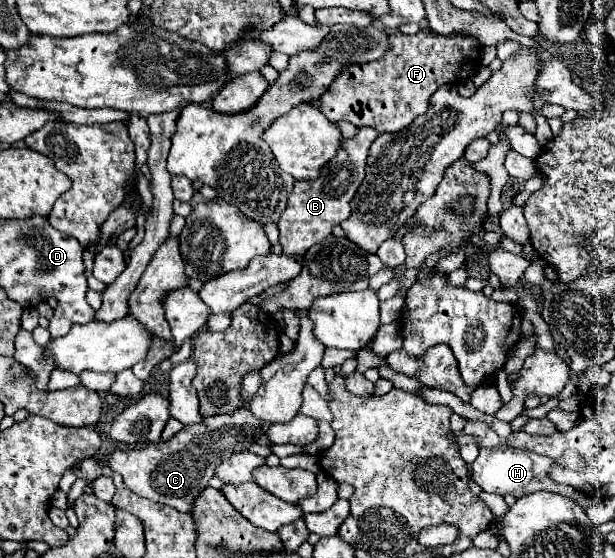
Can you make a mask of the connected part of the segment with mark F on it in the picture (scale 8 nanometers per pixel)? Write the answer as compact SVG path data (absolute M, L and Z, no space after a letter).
M417 32L413 36L389 36L389 48L375 62L347 66L321 96L323 114L331 122L347 120L353 126L371 126L379 134L399 132L429 108L431 94L445 84L469 80L481 64L481 46L473 36L435 36Z

